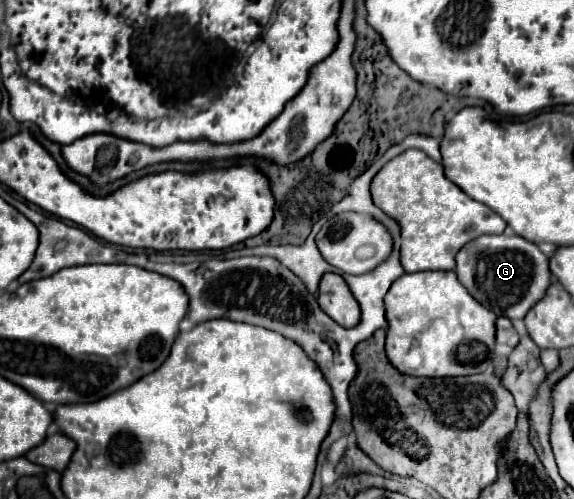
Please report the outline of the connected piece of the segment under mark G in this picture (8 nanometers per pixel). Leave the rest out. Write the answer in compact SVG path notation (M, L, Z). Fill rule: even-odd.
M484 234L462 246L456 254L456 276L482 306L510 320L522 320L528 308L544 296L550 282L548 258L536 244L516 234Z

